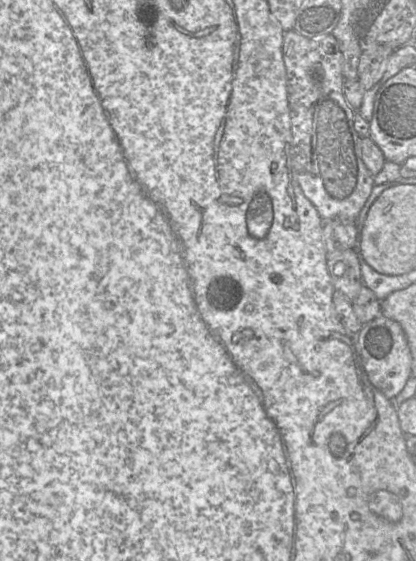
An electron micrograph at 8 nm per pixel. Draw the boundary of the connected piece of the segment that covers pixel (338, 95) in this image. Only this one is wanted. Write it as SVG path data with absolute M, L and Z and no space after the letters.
M287 31L283 39L283 60L287 75L287 93L291 116L291 142L287 162L304 195L317 209L323 221L354 221L376 185L356 155L359 135L354 129L358 109L353 109L344 96L342 74L343 53L331 34L308 38L295 31Z

